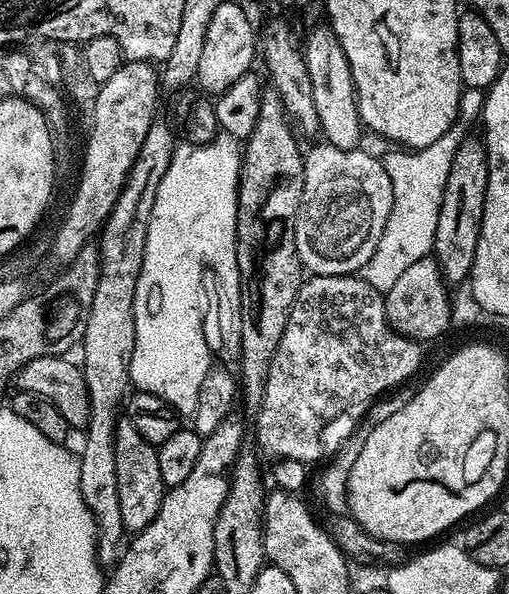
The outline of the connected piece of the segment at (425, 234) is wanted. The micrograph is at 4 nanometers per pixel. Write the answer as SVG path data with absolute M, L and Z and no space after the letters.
M453 125L443 137L434 141L434 145L419 149L392 149L396 151L383 156L382 162L394 189L394 205L390 209L382 241L378 241L378 249L374 249L370 262L404 263L404 267L410 269L414 261L422 261L432 255L446 177L450 177L454 153L465 138L466 131L460 125Z

